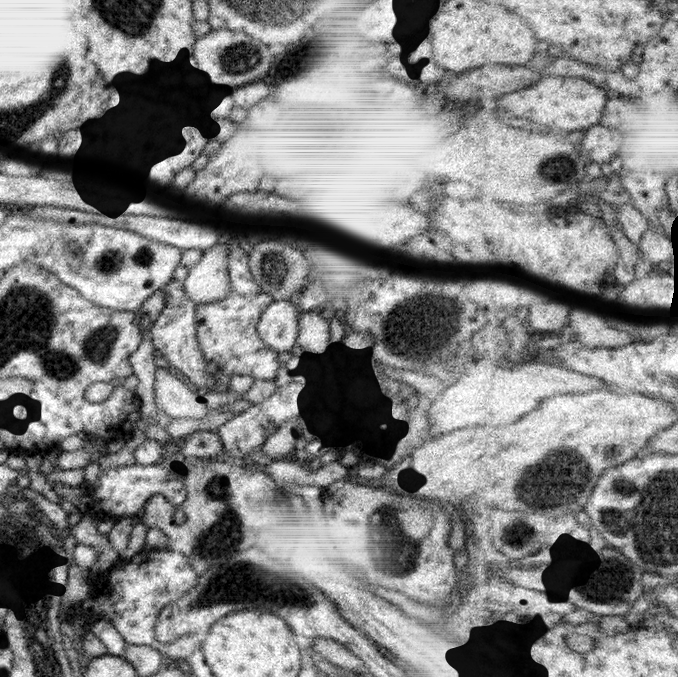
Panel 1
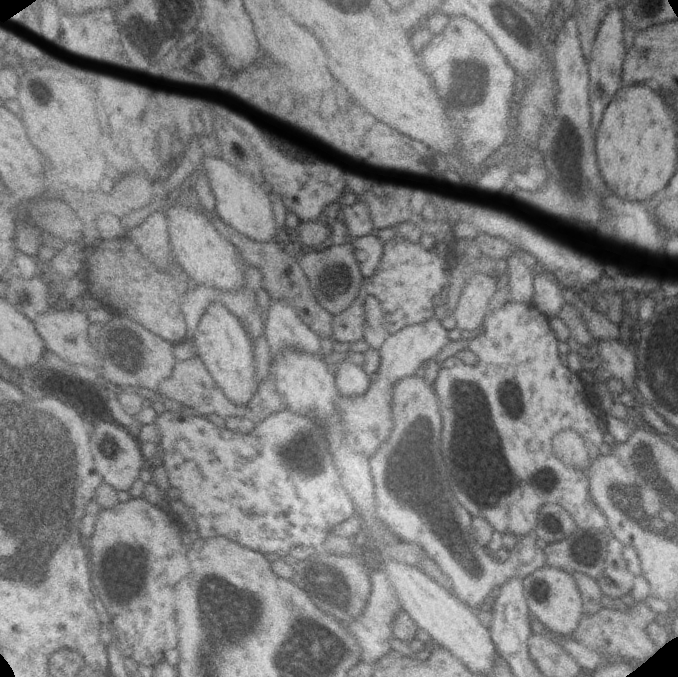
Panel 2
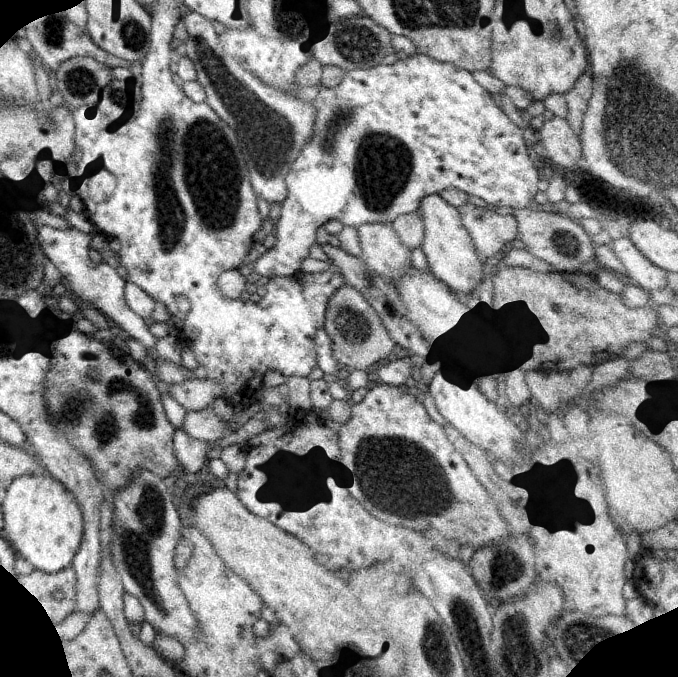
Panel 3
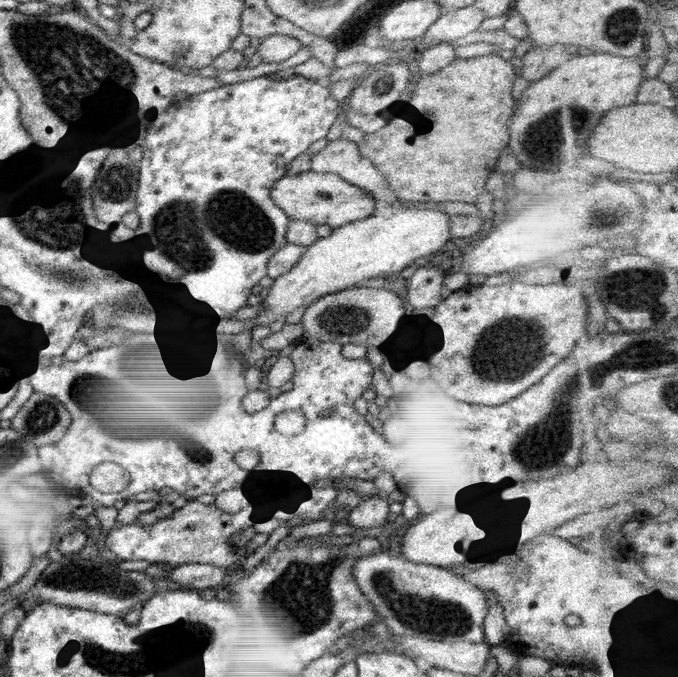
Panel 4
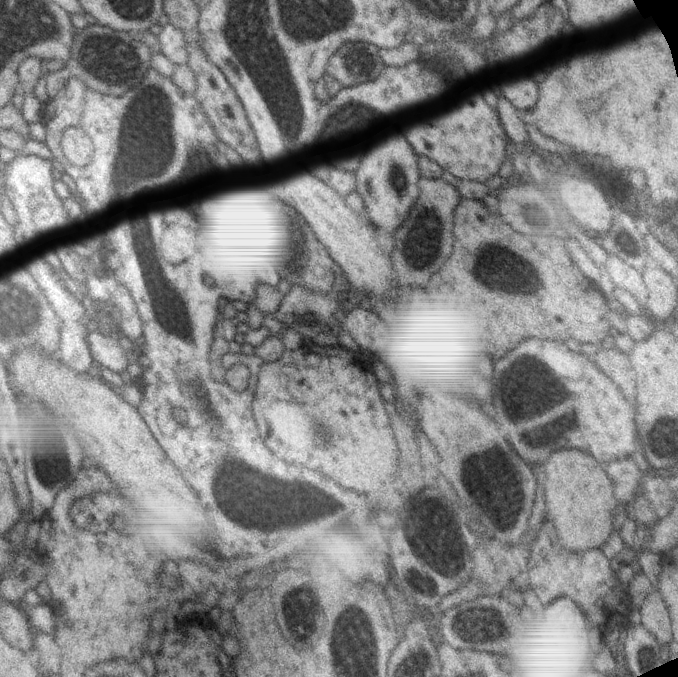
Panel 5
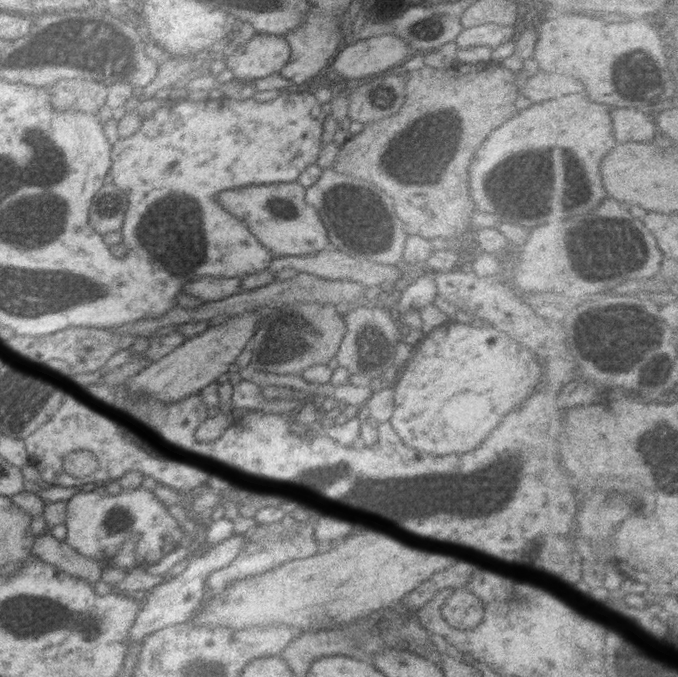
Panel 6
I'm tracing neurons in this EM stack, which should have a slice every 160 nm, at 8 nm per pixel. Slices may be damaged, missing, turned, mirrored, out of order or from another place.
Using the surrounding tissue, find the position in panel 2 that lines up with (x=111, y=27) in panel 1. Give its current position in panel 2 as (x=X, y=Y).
(x=157, y=568)

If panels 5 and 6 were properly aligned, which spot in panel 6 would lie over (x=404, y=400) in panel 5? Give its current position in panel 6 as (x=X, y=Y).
(x=488, y=302)

